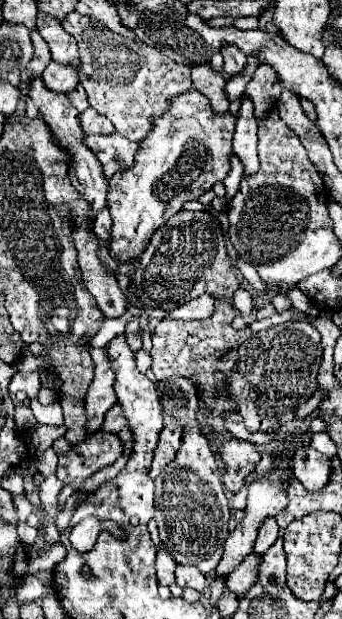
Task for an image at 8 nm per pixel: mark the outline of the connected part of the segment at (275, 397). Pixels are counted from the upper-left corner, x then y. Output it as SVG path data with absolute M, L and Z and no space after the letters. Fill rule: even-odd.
M285 322L269 330L255 332L239 348L239 364L231 374L231 394L241 406L243 422L253 432L265 432L275 424L293 420L299 404L317 390L317 368L323 346L317 328L311 322Z

